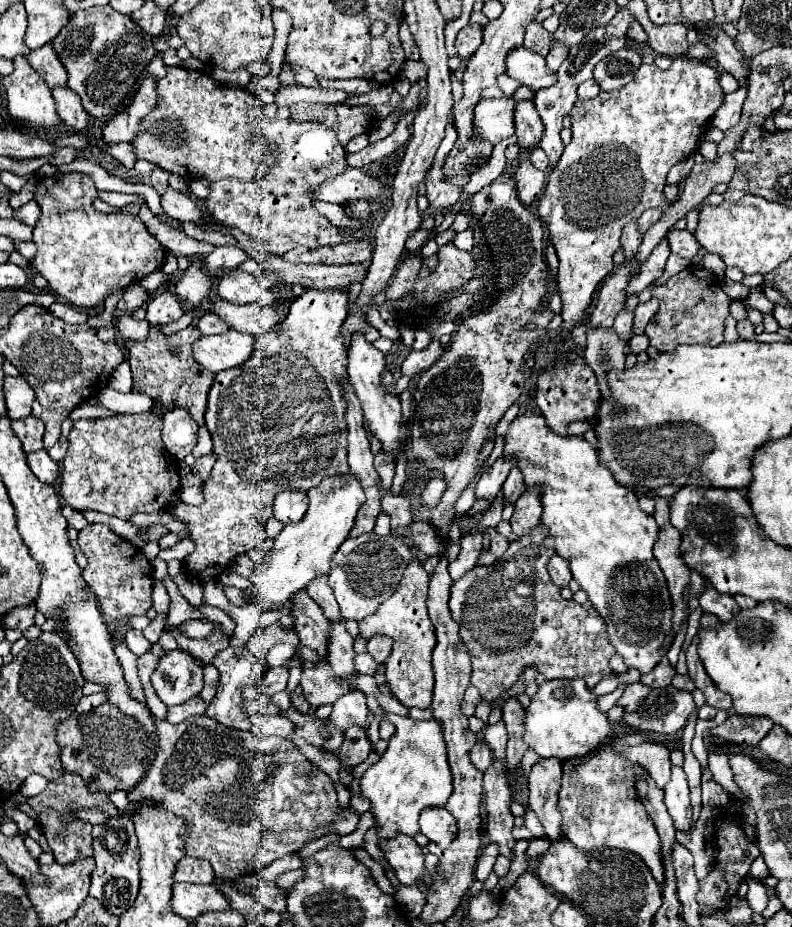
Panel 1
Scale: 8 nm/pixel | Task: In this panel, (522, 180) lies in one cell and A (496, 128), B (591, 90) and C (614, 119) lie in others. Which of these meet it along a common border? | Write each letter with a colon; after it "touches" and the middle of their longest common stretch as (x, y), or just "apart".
A: apart
B: apart
C: touches (540, 193)

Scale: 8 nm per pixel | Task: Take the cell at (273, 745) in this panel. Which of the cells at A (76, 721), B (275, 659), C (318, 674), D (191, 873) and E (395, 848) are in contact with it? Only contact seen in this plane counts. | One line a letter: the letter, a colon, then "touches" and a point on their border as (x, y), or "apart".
A: touches (143, 777)
B: apart
C: apart
D: touches (206, 860)
E: apart

